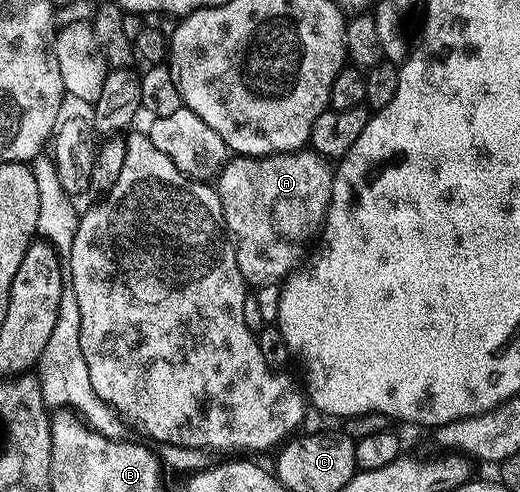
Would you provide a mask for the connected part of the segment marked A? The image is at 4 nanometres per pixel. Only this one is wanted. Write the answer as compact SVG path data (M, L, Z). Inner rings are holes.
M312 151L275 153L271 157L234 156L225 162L215 181L225 216L225 228L237 247L237 262L246 286L273 285L284 282L305 257L309 244L324 230L329 204L333 201L334 170Z

